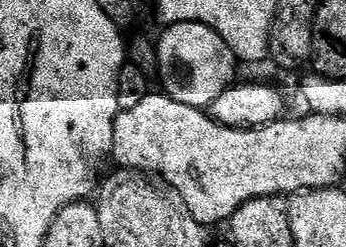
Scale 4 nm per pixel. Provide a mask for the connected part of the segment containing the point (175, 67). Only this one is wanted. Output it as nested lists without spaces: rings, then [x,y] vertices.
[[[185,21],[168,25],[163,31],[156,43],[162,91],[179,104],[207,108],[234,83],[236,54],[209,25]]]

